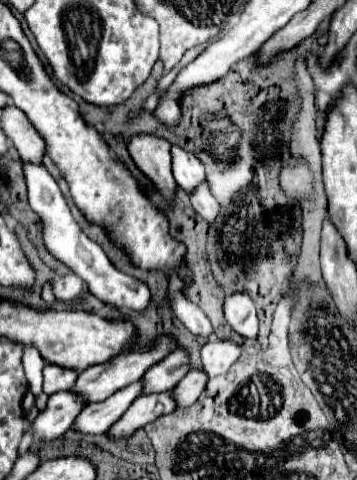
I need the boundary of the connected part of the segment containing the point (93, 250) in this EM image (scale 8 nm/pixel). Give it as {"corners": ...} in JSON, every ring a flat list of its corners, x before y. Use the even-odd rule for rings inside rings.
{"corners":[[24,163,24,173,26,173,30,207,40,215,40,221,44,223,44,243,46,243,48,251,56,259,66,263,76,275,80,275,88,285,88,291,94,297,98,297,100,301,104,301,104,303,108,303,108,305,112,305,116,309,126,309,126,311,132,311,132,313,144,311,152,303,152,293,150,293,148,285,138,281,136,277,130,277,130,275,118,271,110,263,110,259,106,257,102,247,98,243,90,241,84,235,84,231,74,221,56,179,48,173,48,169,44,165]]}

